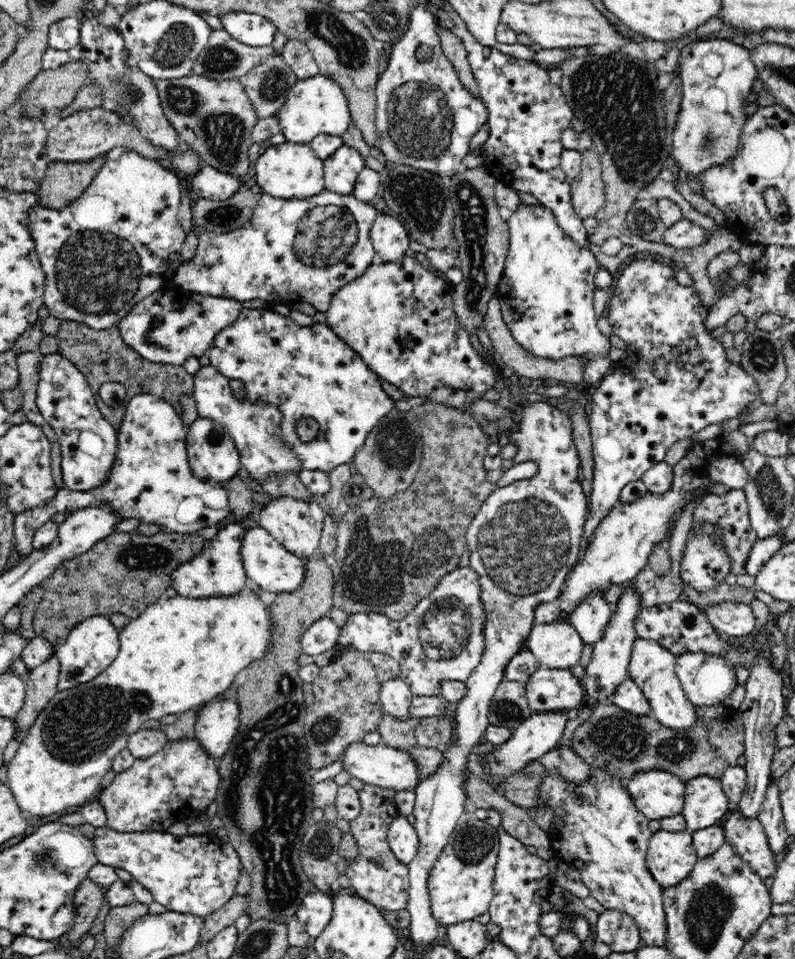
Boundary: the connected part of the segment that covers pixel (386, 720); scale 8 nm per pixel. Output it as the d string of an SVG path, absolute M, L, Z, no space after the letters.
M385 714L379 726L381 742L389 747L402 750L405 750L406 747L418 745L414 736L418 722L420 720L415 717L402 721Z

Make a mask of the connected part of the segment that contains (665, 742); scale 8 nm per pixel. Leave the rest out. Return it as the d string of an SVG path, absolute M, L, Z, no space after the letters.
M598 702L593 708L590 718L576 728L570 747L574 749L576 755L582 757L591 767L598 767L624 782L636 773L657 771L658 769L671 772L683 781L700 775L720 779L725 768L738 766L738 758L745 752L744 735L743 721L738 709L725 707L723 714L717 718L697 718L696 724L692 728L675 730L663 726L651 714L635 716L631 712L614 705L614 703Z

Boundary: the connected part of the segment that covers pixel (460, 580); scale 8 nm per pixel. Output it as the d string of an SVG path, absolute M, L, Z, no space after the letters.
M458 566L445 574L433 592L403 620L394 621L374 613L350 615L346 627L340 629L338 647L386 654L400 664L400 677L409 685L412 695L440 696L442 680L464 683L480 665L486 648L483 635L486 609L482 607L481 596L477 572L470 566Z

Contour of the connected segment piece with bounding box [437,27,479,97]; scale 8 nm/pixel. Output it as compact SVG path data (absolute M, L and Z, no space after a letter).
M444 27L438 28L439 41L443 53L449 58L453 64L454 70L457 72L461 84L469 90L474 97L479 97L479 88L476 79L473 77L471 64L468 60L466 47L450 29Z

